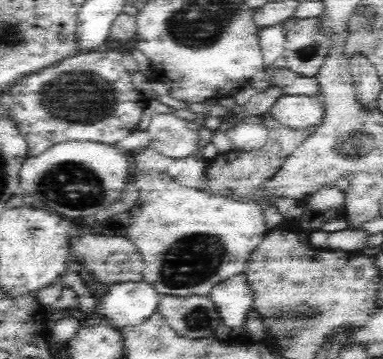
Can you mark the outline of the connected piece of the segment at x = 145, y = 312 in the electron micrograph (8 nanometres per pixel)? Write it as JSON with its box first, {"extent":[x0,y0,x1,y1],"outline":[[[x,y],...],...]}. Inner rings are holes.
{"extent":[79,281,161,331],"outline":[[[141,281],[141,283],[117,283],[117,285],[107,287],[103,297],[97,299],[93,315],[79,315],[79,323],[81,323],[81,327],[93,327],[91,321],[97,319],[97,323],[119,329],[119,331],[123,327],[137,327],[159,311],[159,299],[161,299],[161,293],[145,281]]]}

